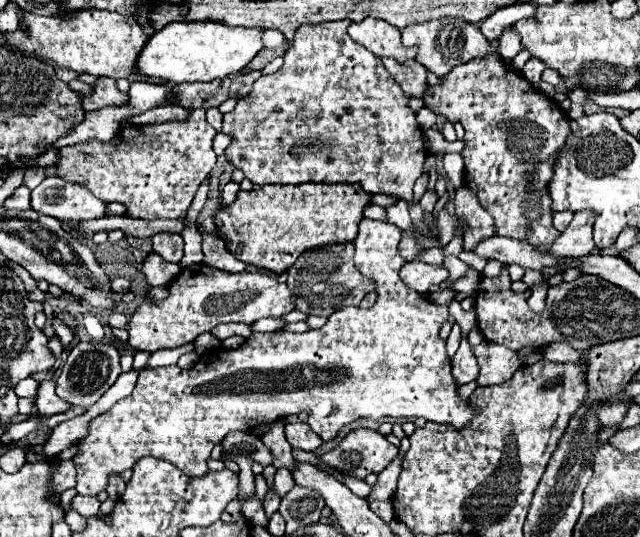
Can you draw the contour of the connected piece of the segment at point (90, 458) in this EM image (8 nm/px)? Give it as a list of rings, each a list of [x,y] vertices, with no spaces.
[[[365,218],[361,224],[359,224],[359,236],[355,240],[355,266],[357,270],[371,278],[375,282],[375,292],[377,292],[377,302],[371,306],[371,308],[359,308],[359,306],[349,306],[349,308],[343,308],[335,314],[331,314],[327,318],[327,324],[317,328],[317,330],[307,330],[303,334],[297,334],[297,332],[267,332],[267,334],[261,334],[261,332],[255,332],[251,334],[243,346],[239,346],[237,350],[227,350],[227,348],[217,348],[217,350],[211,350],[207,352],[209,356],[201,356],[197,360],[197,364],[193,368],[179,368],[179,366],[163,366],[163,368],[143,368],[143,372],[139,374],[139,380],[137,380],[137,386],[133,388],[133,394],[119,400],[111,410],[99,414],[97,418],[93,418],[89,422],[89,434],[85,438],[81,438],[75,448],[79,450],[75,456],[73,456],[73,462],[75,462],[75,468],[77,468],[77,486],[75,490],[79,494],[89,494],[89,496],[97,496],[99,492],[103,492],[107,488],[107,480],[111,474],[121,474],[129,468],[135,466],[135,462],[143,456],[155,456],[155,458],[163,458],[171,464],[175,464],[181,472],[185,472],[187,476],[193,476],[193,478],[199,478],[203,474],[209,472],[207,468],[207,460],[209,460],[209,454],[213,450],[215,444],[219,444],[225,434],[229,434],[231,430],[253,430],[255,426],[267,426],[267,424],[273,424],[277,422],[279,418],[285,418],[289,414],[299,414],[299,412],[307,412],[311,416],[311,428],[315,430],[315,434],[319,434],[323,440],[329,440],[333,438],[345,424],[357,420],[357,418],[371,418],[371,420],[381,420],[385,416],[391,416],[391,418],[401,418],[401,420],[409,420],[409,418],[425,418],[429,422],[437,422],[437,424],[453,424],[455,428],[463,428],[475,414],[477,410],[469,408],[467,402],[463,402],[459,396],[457,396],[457,382],[453,380],[451,376],[451,358],[447,356],[445,352],[445,342],[441,342],[439,338],[439,328],[441,324],[447,320],[447,306],[441,306],[441,304],[435,304],[431,300],[425,300],[419,292],[413,292],[409,290],[401,278],[399,278],[399,270],[401,266],[405,264],[401,254],[399,254],[399,242],[401,242],[401,228],[397,228],[395,224],[389,224],[389,222],[379,222],[379,220],[369,220]]]

